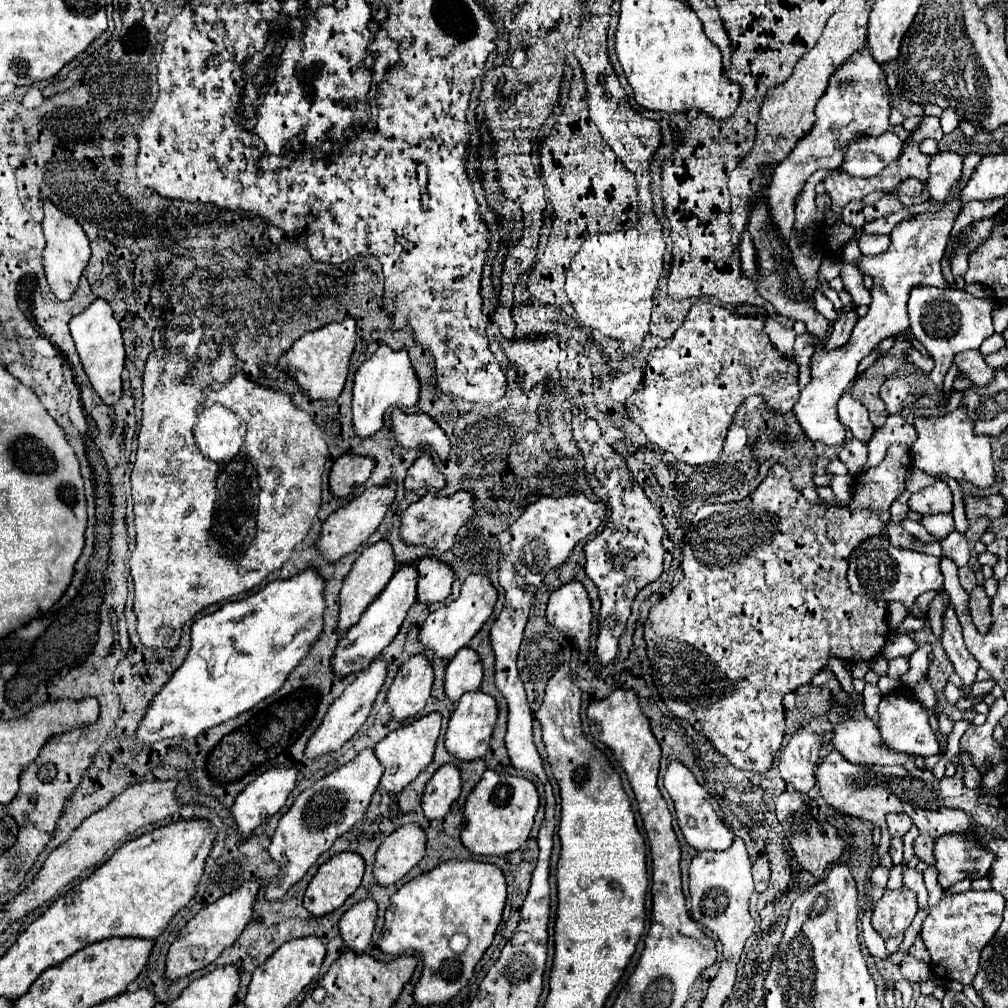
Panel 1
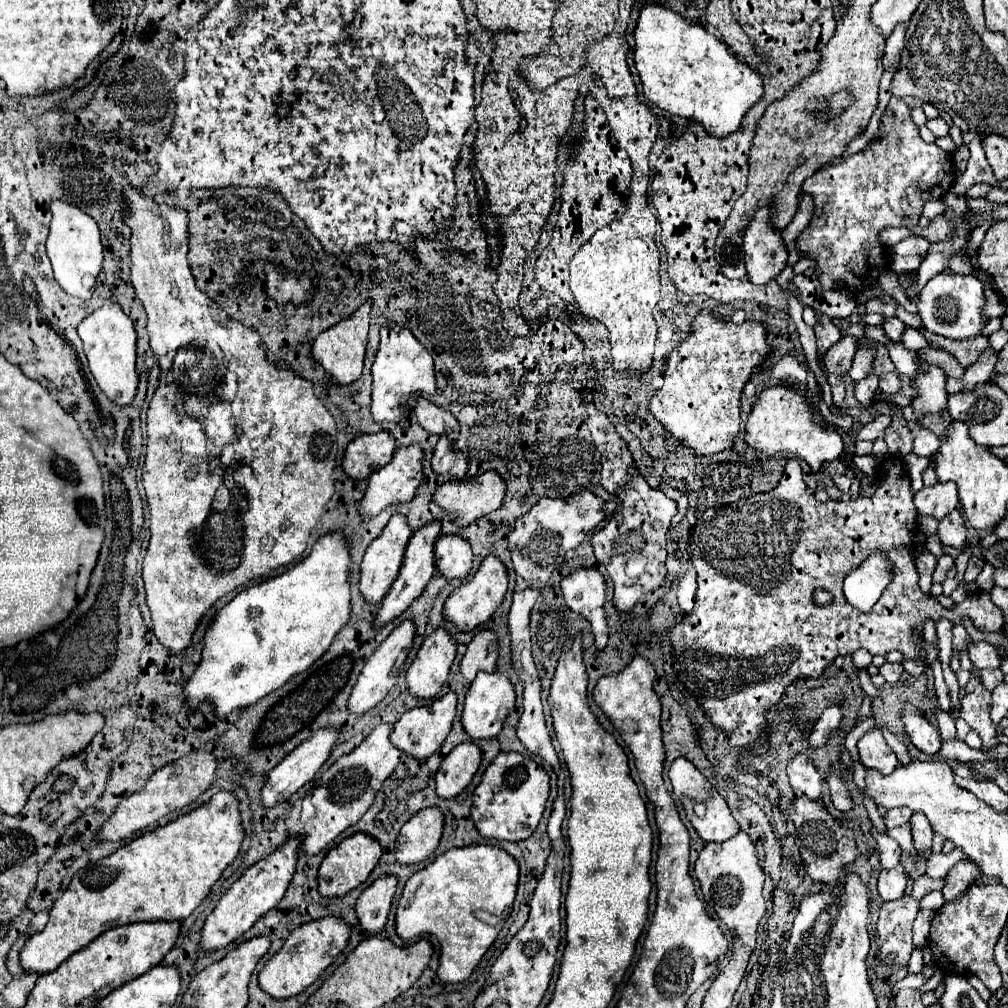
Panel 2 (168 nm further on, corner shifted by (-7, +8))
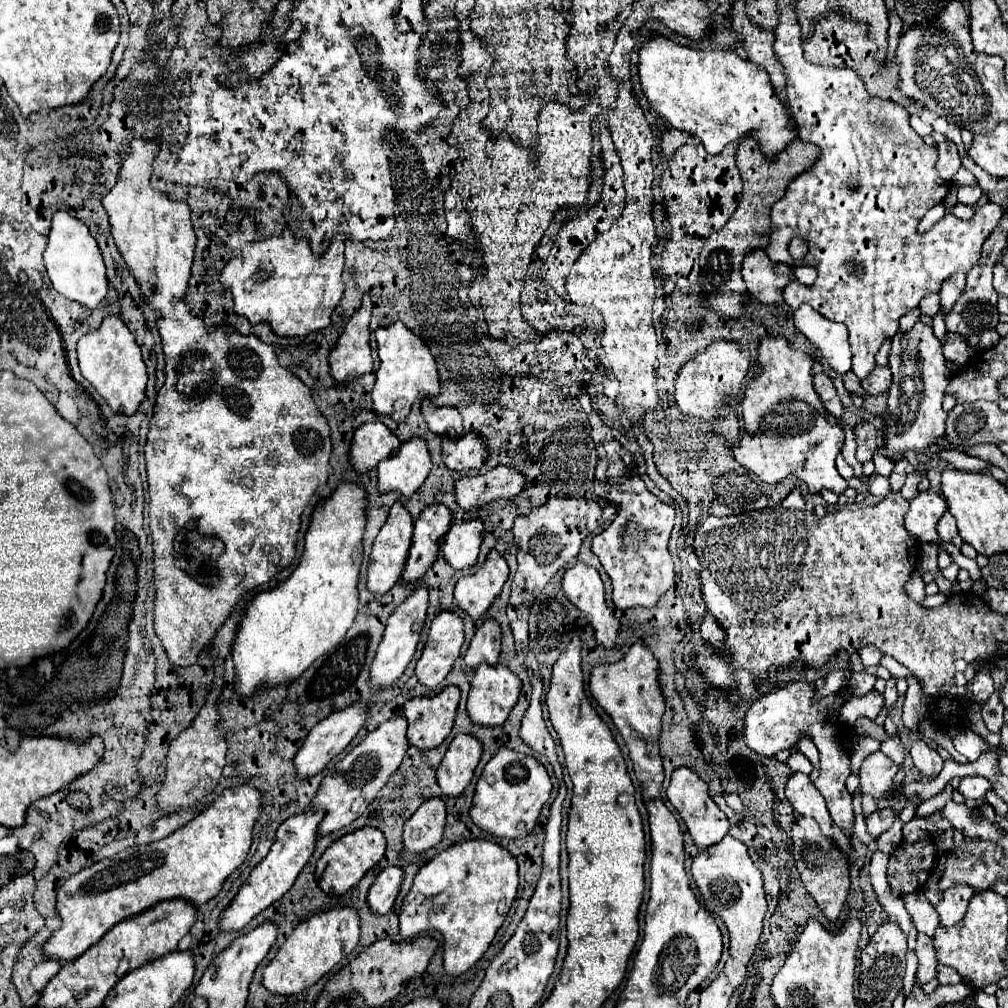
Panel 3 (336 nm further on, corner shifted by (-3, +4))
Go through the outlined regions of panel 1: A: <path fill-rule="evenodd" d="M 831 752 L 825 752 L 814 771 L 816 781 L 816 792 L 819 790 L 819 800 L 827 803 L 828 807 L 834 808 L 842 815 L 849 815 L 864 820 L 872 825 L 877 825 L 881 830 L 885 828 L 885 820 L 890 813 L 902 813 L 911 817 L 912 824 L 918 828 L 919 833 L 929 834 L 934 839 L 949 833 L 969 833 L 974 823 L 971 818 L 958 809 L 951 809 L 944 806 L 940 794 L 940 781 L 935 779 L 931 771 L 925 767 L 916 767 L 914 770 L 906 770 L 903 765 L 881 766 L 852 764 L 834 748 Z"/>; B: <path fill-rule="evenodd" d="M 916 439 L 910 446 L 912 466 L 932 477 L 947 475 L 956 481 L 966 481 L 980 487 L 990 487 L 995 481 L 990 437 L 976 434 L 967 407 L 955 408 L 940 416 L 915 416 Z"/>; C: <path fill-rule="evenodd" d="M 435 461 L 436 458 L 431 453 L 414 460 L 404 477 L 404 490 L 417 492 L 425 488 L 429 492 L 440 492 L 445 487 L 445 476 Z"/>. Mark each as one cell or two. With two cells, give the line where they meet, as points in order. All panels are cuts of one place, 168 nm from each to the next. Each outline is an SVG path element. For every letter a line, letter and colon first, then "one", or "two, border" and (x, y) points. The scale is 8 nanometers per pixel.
A: one
B: one
C: one

